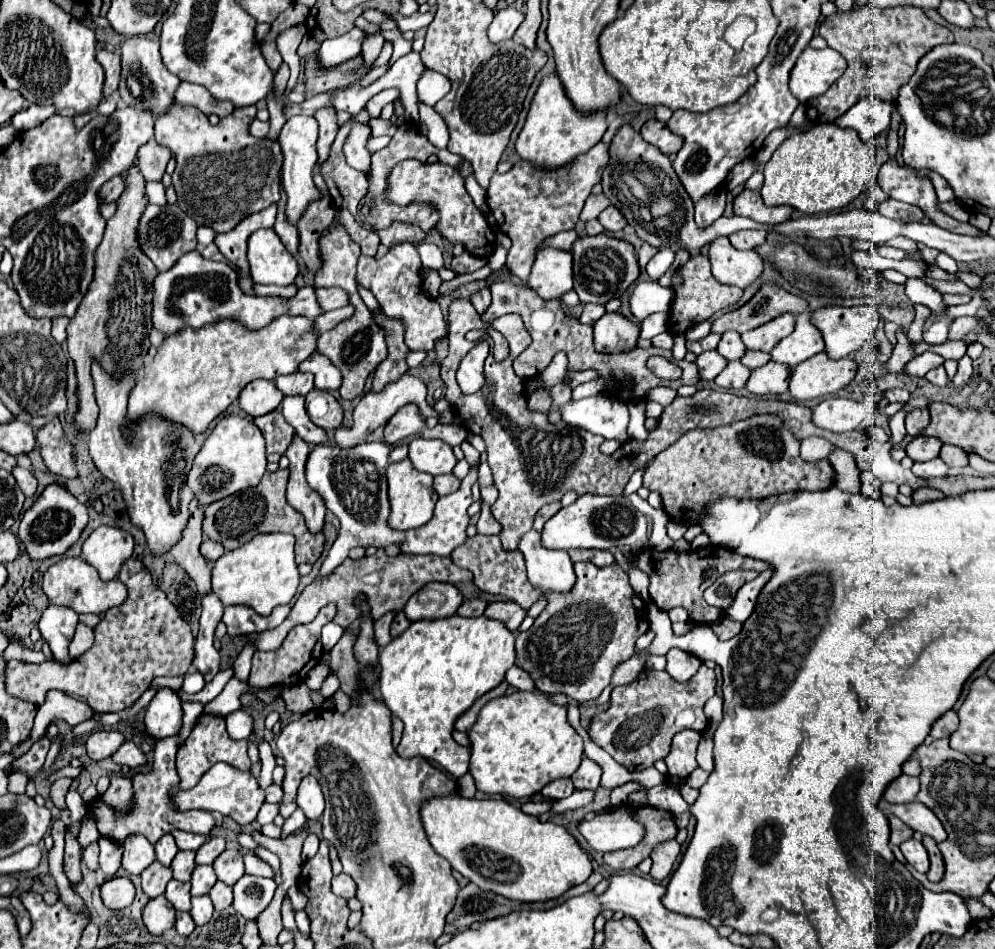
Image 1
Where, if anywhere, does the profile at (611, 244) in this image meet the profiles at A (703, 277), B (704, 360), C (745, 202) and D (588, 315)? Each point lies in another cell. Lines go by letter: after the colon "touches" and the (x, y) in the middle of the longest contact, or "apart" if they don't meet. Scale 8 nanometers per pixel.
A: apart
B: apart
C: apart
D: touches (594, 303)

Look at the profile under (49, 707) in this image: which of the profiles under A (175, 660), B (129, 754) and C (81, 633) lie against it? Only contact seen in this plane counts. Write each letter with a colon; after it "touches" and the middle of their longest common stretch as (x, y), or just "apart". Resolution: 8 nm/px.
A: touches (58, 690)
B: apart
C: apart

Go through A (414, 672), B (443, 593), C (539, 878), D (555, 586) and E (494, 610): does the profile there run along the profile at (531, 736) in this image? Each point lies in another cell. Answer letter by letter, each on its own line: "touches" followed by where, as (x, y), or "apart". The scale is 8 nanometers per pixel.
A: touches (469, 759)
B: apart
C: touches (492, 796)
D: apart
E: apart

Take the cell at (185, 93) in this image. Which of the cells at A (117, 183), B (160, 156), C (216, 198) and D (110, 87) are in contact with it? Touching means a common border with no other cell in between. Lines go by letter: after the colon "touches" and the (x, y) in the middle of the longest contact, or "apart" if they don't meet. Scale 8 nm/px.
A: apart
B: apart
C: touches (192, 106)
D: apart

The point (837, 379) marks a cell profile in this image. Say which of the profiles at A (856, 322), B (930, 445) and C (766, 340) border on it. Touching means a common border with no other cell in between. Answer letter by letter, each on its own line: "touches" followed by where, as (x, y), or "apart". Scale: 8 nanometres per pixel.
A: touches (837, 359)
B: apart
C: apart

